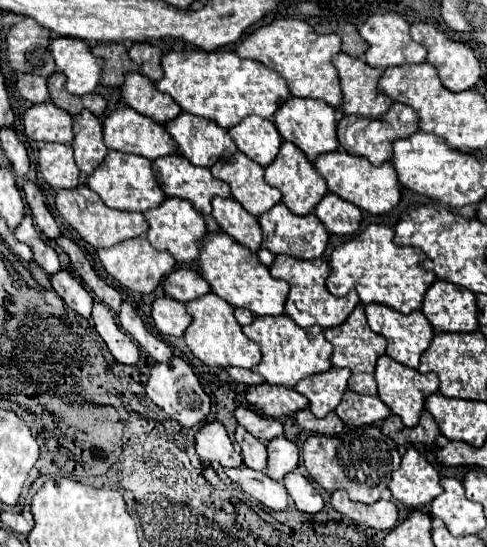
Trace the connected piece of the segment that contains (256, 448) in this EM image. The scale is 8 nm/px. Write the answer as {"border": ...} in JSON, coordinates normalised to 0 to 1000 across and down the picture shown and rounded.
{"border":[[[491,777],[483,784],[483,806],[495,817],[495,835],[499,835],[499,846],[507,854],[528,857],[528,861],[548,857],[548,821],[532,803],[524,803],[503,781]]]}

